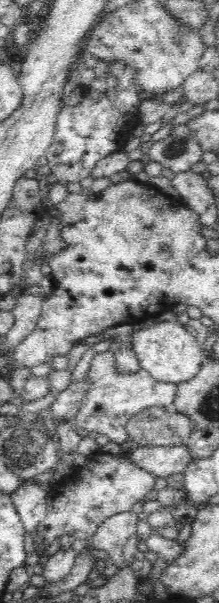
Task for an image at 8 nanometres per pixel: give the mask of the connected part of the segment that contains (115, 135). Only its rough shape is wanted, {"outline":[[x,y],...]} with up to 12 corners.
{"outline":[[114,62],[58,114],[46,171],[68,186],[125,149],[134,68]]}

